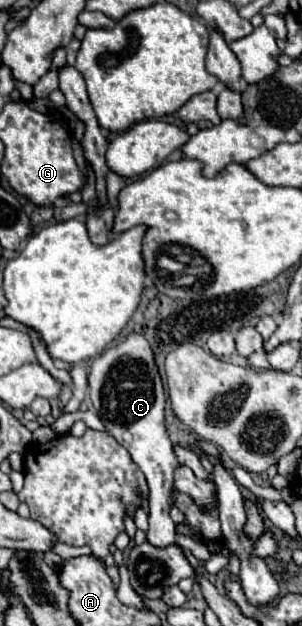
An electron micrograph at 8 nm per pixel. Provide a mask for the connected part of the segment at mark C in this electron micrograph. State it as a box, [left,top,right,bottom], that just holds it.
[89,333,177,547]

